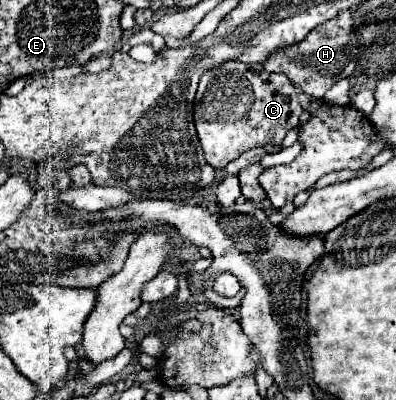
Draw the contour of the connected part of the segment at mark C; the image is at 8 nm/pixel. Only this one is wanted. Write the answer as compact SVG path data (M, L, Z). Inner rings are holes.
M239 61L223 63L207 71L195 97L195 129L205 153L205 159L215 169L225 169L227 163L253 147L281 145L287 131L299 125L301 103L297 87L281 73L267 73L259 63L245 65Z

